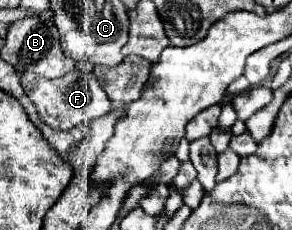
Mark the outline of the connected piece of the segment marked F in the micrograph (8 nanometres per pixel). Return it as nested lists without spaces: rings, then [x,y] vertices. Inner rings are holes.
[[[73,71],[63,75],[61,79],[41,79],[33,73],[23,73],[21,75],[21,87],[25,89],[27,97],[35,103],[39,117],[53,129],[59,131],[67,131],[73,129],[77,125],[89,123],[97,117],[103,117],[111,111],[111,103],[107,105],[107,93],[101,89],[99,81],[95,77],[91,77],[91,73],[83,73],[83,71]]]

